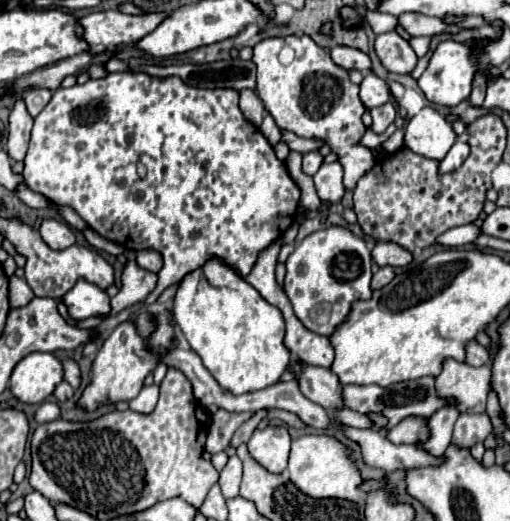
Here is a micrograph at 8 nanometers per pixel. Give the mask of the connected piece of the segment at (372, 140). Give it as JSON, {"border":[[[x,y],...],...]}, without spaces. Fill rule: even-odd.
{"border":[[[392,123],[387,128],[387,130],[380,135],[376,135],[374,132],[368,129],[364,136],[361,138],[360,144],[374,150],[377,148],[377,146],[380,146],[384,141],[386,141],[396,131],[396,129],[397,127],[395,123]]]}

